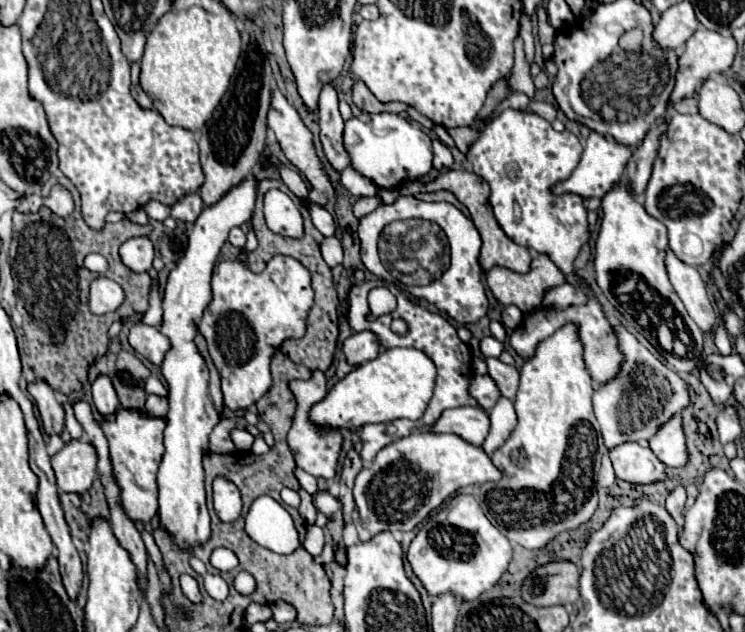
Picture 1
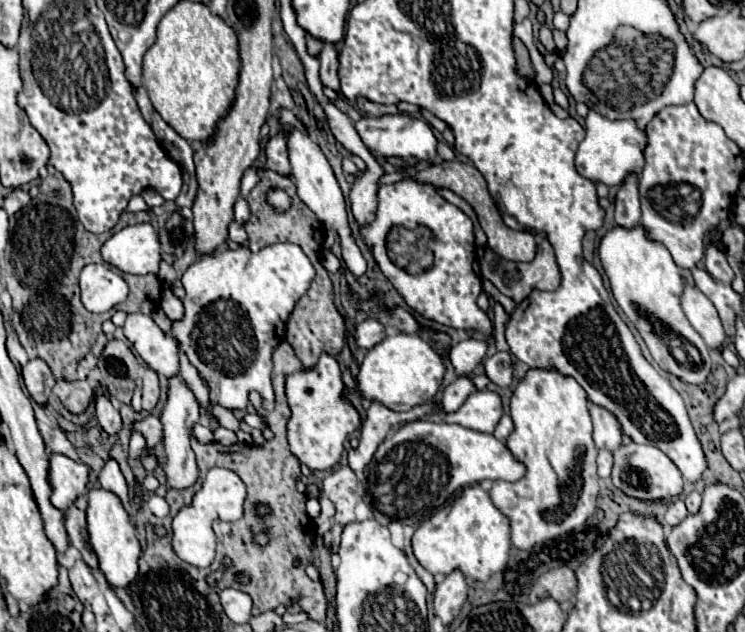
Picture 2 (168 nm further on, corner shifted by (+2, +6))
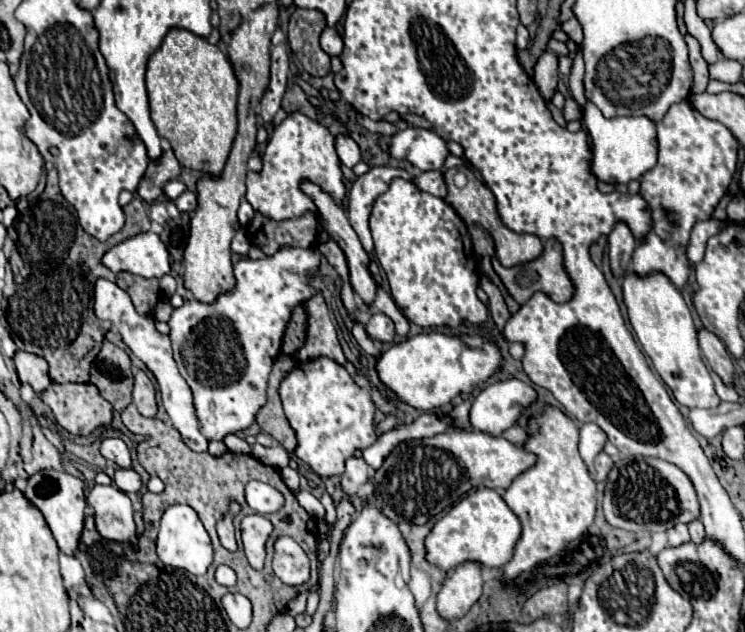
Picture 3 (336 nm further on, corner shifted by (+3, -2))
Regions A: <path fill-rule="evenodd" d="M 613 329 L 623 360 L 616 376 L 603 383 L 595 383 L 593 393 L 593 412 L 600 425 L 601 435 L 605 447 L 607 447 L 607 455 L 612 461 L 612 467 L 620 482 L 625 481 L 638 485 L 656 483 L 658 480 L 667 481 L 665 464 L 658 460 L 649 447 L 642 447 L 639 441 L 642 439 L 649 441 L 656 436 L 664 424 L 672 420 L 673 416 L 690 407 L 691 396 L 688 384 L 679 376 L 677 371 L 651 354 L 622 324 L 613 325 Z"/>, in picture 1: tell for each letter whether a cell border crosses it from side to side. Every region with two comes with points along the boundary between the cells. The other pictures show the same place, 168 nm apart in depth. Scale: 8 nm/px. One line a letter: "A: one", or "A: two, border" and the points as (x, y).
A: two, border (638, 441), (624, 441), (607, 449)

